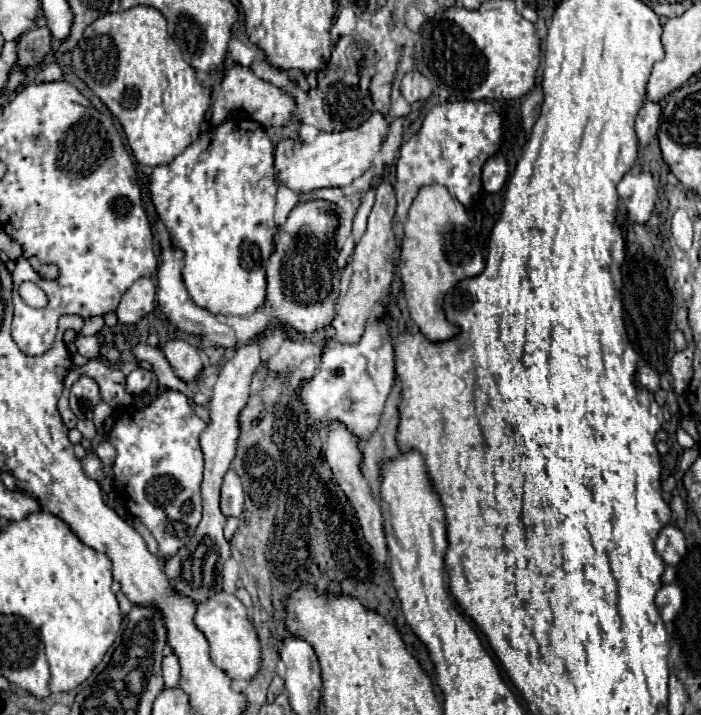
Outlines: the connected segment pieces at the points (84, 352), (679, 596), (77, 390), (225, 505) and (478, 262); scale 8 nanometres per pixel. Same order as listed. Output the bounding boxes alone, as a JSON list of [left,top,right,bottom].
[[75,336,101,358],[655,584,683,622],[69,376,101,418],[221,470,243,516],[399,184,485,342]]

